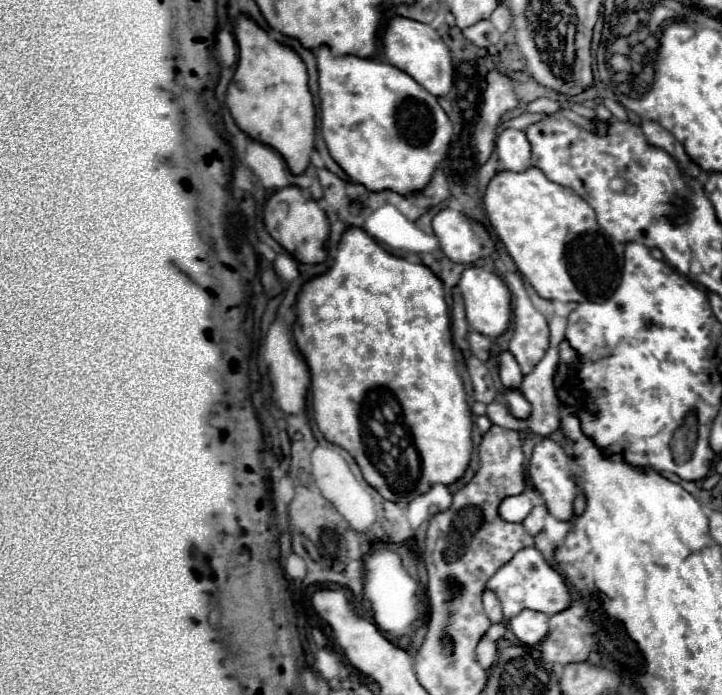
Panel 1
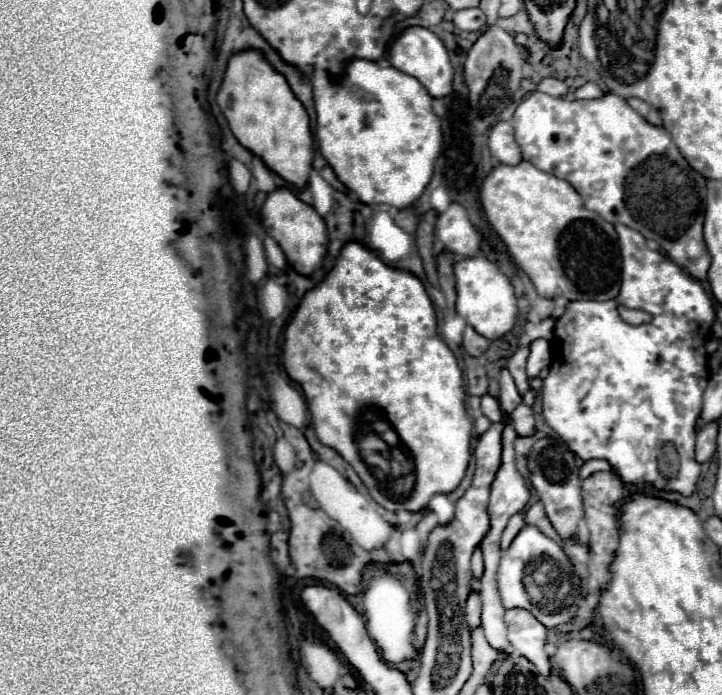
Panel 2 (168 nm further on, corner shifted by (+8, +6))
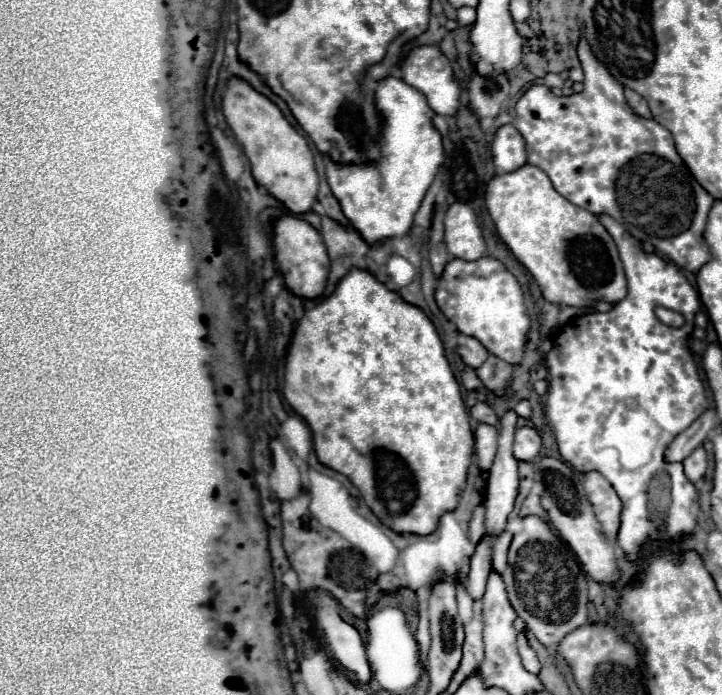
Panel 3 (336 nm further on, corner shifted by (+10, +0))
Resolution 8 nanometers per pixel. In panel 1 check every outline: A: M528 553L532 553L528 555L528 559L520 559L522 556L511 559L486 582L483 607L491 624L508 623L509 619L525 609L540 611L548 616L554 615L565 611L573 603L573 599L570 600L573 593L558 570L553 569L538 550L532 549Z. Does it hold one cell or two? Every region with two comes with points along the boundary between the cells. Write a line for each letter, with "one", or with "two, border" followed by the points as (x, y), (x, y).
A: two, border (485, 590), (488, 589), (499, 601), (505, 621)

